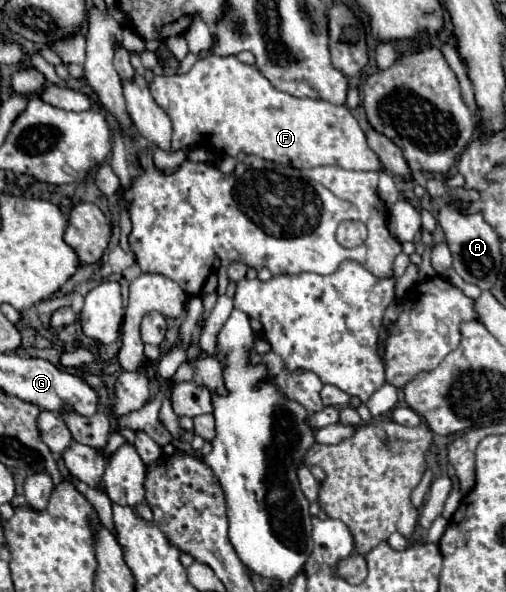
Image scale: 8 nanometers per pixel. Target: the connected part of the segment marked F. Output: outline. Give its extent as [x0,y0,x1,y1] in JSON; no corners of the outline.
[152,56,382,170]

